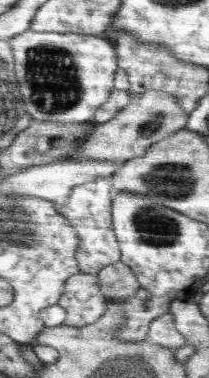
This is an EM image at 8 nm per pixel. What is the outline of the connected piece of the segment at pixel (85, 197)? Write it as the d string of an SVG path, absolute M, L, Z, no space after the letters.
M98 178L96 182L88 182L70 191L68 204L55 204L57 211L73 226L79 238L76 260L82 273L94 274L105 266L120 261L121 252L113 229L110 204L110 182L106 178Z

